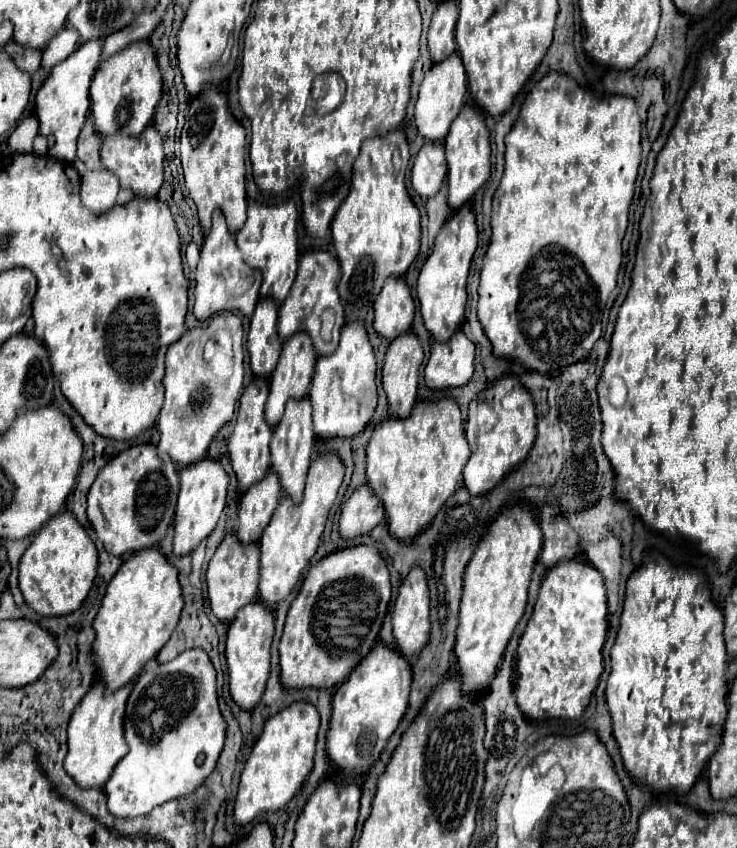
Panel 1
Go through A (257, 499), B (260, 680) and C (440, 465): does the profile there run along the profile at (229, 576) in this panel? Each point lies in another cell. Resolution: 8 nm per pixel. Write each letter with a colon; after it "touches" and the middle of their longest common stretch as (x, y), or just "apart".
A: touches (240, 541)
B: touches (241, 608)
C: apart

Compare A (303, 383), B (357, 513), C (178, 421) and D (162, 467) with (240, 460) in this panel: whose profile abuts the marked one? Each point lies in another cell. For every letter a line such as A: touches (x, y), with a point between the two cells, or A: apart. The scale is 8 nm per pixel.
A: touches (264, 405)
B: apart
C: touches (239, 400)
D: apart

